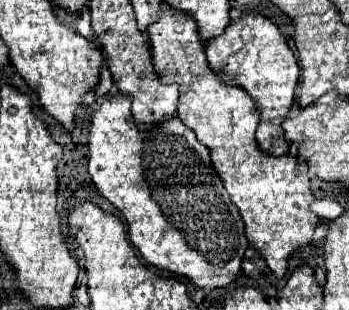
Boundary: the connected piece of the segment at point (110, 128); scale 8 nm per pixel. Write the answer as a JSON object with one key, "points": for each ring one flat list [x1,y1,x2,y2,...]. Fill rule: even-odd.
{"points":[[123,93,101,95,97,99,97,109,91,113,91,125,89,125,89,175,91,175,93,183,95,183,95,187,99,189,99,193,103,197,107,197,111,201,111,205,117,207,123,213,123,217,127,219,129,239,139,249,141,257,147,263,151,263,151,265,155,265,159,269,189,277,195,285,203,287,205,291,211,291,215,287,227,287,229,283,233,283,237,279,237,275,241,271,243,253,245,253,245,249,249,245,247,237,245,237,245,229,243,229,245,225,243,225,243,219,239,215,239,209,231,203,229,193,225,191,221,177,213,169,211,157,209,157,209,149,197,141,195,133,189,127,185,127,185,129,151,129,151,127,157,127,157,125,149,125,149,123,141,123,139,125,139,123,135,123,135,119,131,115,131,97,129,95,123,95]]}

